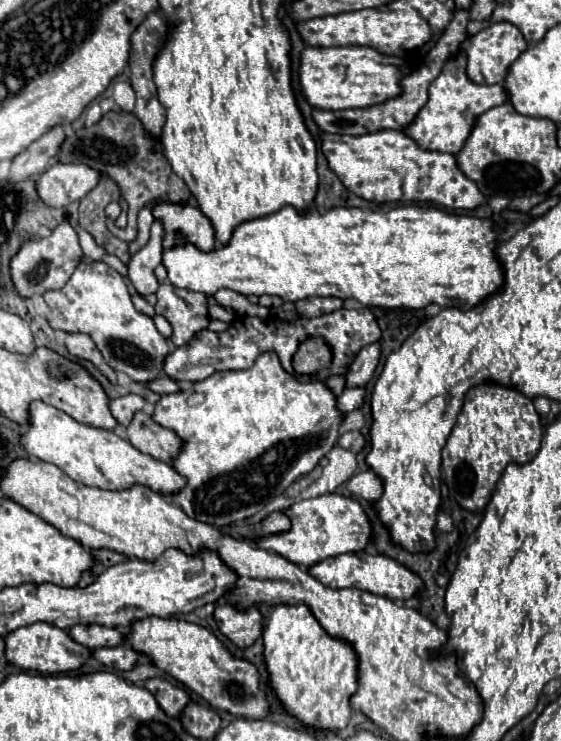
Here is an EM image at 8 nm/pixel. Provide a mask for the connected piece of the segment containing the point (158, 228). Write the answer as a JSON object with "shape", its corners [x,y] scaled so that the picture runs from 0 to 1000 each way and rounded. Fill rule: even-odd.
{"shape":[[[278,296],[271,304],[264,331],[253,339],[246,339],[228,355],[232,379],[239,382],[239,387],[250,398],[267,398],[282,390],[275,363],[289,352],[289,314],[292,314],[292,304],[285,296]]]}

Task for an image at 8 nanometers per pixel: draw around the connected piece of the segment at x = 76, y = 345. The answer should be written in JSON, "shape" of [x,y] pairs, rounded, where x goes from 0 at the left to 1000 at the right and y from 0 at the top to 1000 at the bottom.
{"shape":[[[118,449],[118,468],[121,468],[121,474],[128,479],[150,482],[150,484],[164,487],[171,495],[178,495],[193,506],[193,511],[200,517],[207,517],[203,498],[185,487],[185,482],[178,479],[178,474],[171,474],[171,466],[164,463],[160,452],[150,452],[150,449]]]}

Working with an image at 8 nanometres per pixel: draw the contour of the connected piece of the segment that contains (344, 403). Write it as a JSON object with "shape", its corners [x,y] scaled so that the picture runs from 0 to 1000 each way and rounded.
{"shape":[[[631,522],[631,525],[617,525],[606,536],[602,536],[602,549],[610,557],[624,557],[627,552],[635,552],[638,547],[649,544],[649,522]]]}

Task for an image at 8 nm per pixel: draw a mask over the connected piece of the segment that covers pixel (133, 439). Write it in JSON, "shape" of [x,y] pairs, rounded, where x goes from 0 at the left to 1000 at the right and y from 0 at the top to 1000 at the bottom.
{"shape":[[[253,555],[242,557],[228,574],[228,592],[246,609],[292,625],[307,625],[307,614],[321,609],[321,590],[310,582],[285,576],[267,560]]]}

